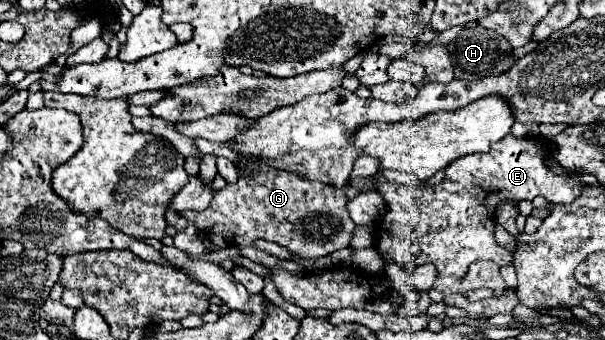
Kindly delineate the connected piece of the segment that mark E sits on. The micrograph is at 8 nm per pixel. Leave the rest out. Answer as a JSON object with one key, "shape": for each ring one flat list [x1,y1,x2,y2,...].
{"shape":[[507,135,505,139,501,139,499,143,493,143,491,149,487,153,473,153,473,155,465,155,461,159,455,159,447,169,445,169,445,177,441,183,437,185,423,185,423,187,413,187,413,185,399,185,399,183,391,183,383,177,383,173,379,171,373,179,375,185,369,185,369,181,365,177,351,177,349,185,355,187,357,191,377,191,385,205,387,205,387,213,383,215,381,227,379,227,379,239,375,245,375,251,381,255,383,259,383,269,387,267,387,263,399,263,409,275,415,273,415,269,419,265,425,263,433,263,437,267,437,281,435,281,435,289,437,291,453,291,456,292,456,285,459,285,461,279,467,273,467,265,471,265,471,261,493,261,499,267,511,263,511,253,503,247,499,247,495,243,495,211,499,204,504,201,515,202,533,201,537,195,543,195,547,201,551,203,573,203,583,187,587,187,587,183,579,181,577,177,581,175,581,171,569,171,565,169,561,175,553,173,551,167,547,165,547,157,549,157,549,145,537,137,515,137,515,135]]}

